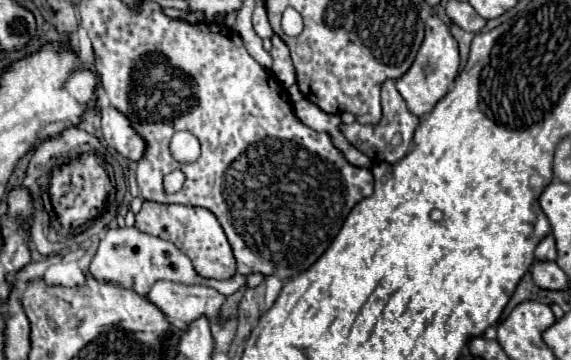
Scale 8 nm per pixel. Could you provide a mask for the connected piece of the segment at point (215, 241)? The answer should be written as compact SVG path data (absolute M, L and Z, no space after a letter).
M144 201L140 213L136 215L136 227L148 235L172 241L184 255L190 257L196 273L204 279L224 281L236 275L236 257L232 253L232 245L228 243L228 237L216 215L204 207L158 205Z

